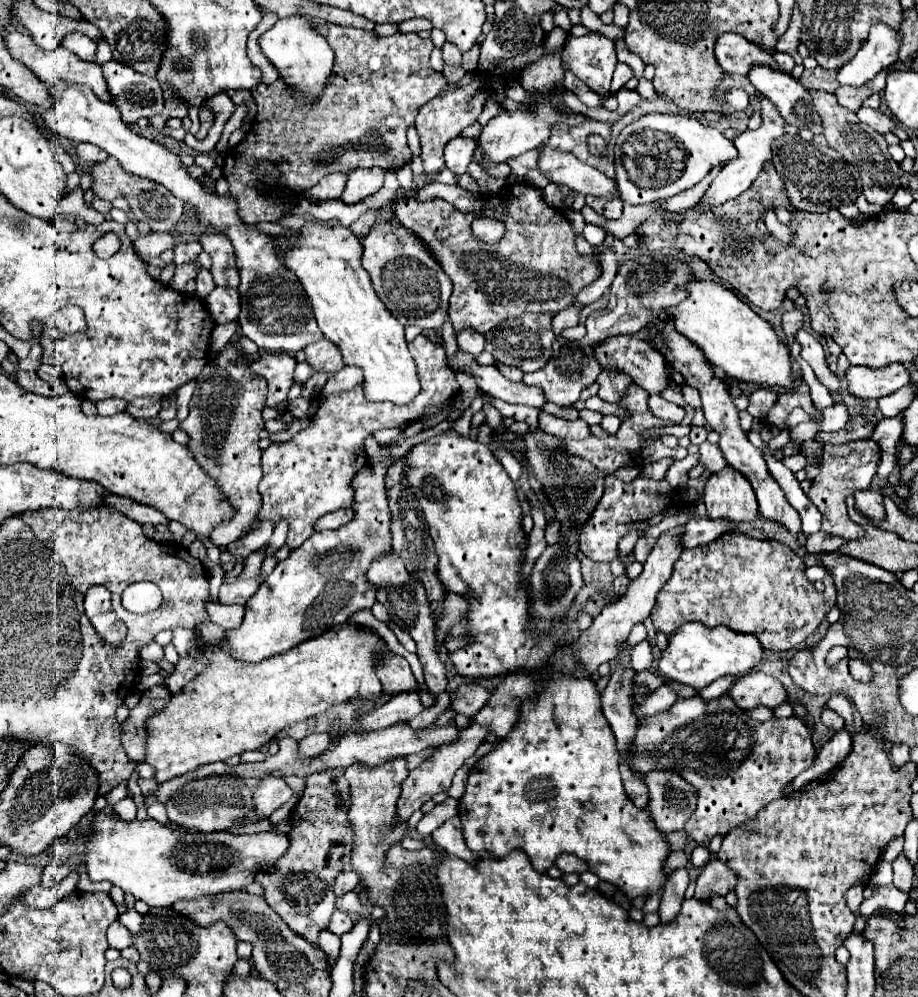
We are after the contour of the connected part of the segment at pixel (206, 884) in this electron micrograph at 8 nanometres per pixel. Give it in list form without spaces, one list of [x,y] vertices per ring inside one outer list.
[[[107,806],[103,812],[93,818],[95,832],[87,836],[87,854],[85,866],[89,878],[95,882],[109,880],[119,886],[125,894],[133,894],[137,900],[147,902],[149,906],[171,906],[183,898],[203,898],[211,894],[239,892],[245,890],[257,876],[257,872],[265,870],[269,864],[275,864],[289,848],[287,834],[277,832],[261,832],[261,834],[233,834],[233,832],[183,832],[171,830],[155,820],[133,820],[125,822],[115,818],[111,808]]]

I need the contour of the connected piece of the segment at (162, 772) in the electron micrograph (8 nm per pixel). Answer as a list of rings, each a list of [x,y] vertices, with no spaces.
[[[345,622],[325,630],[321,636],[313,636],[297,648],[289,652],[271,656],[261,660],[259,664],[243,664],[227,656],[217,646],[203,646],[201,654],[211,660],[211,664],[193,678],[181,692],[173,694],[167,708],[153,718],[149,718],[149,744],[145,762],[155,766],[157,774],[155,780],[161,784],[163,780],[171,780],[175,776],[183,776],[185,772],[209,764],[209,762],[223,762],[235,754],[243,754],[247,750],[259,750],[271,738],[275,738],[283,728],[307,720],[311,716],[323,714],[335,704],[353,700],[353,698],[367,698],[377,700],[383,696],[381,680],[377,678],[375,670],[379,666],[381,656],[389,652],[387,642],[371,630],[361,628],[359,624]]]

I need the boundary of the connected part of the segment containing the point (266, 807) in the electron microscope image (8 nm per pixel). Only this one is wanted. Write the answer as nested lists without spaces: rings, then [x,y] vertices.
[[[265,778],[257,788],[257,794],[253,794],[253,802],[257,812],[267,818],[293,796],[297,798],[295,790],[291,790],[291,786],[283,778]]]

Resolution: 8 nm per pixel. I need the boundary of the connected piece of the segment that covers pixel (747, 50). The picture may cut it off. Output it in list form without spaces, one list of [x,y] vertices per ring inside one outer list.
[[[737,34],[719,36],[715,44],[715,56],[721,68],[729,74],[747,76],[749,70],[757,64],[781,70],[769,52],[757,48],[755,44],[749,44],[743,36]]]

